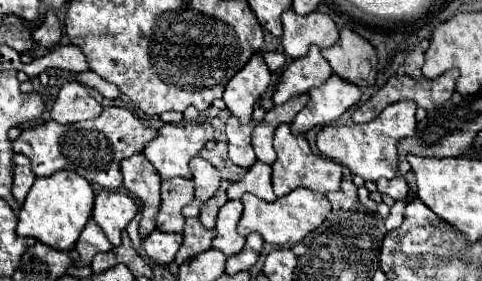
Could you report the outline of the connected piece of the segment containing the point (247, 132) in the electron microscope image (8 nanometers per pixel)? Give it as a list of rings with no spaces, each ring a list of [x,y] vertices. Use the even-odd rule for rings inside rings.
[[[235,116],[227,120],[227,140],[229,140],[229,160],[241,168],[251,168],[255,164],[255,152],[251,146],[251,132],[255,128],[255,120],[251,124],[239,124]]]

